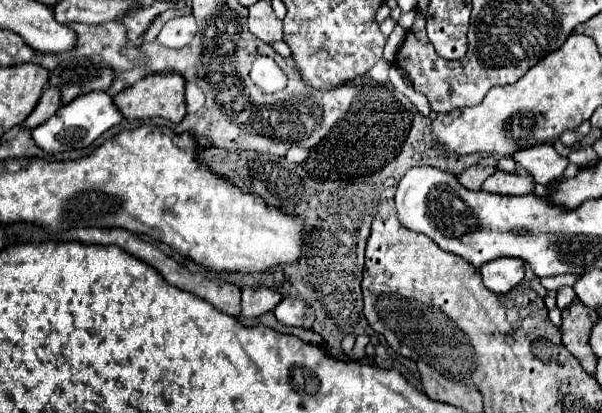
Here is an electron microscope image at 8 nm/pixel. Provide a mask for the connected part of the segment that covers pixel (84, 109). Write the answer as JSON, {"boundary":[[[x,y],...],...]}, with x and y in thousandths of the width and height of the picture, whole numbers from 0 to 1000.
{"boundary":[[[143,225],[123,240],[120,249],[103,254],[90,283],[83,283],[76,298],[53,312],[53,332],[60,351],[80,370],[136,361],[136,356],[146,356],[153,341],[159,341],[176,312],[196,303],[203,288],[206,288],[203,274],[196,269],[196,259],[189,259],[186,235],[179,225]]]}

